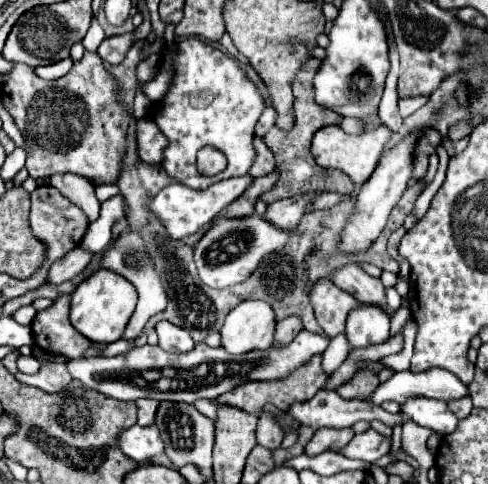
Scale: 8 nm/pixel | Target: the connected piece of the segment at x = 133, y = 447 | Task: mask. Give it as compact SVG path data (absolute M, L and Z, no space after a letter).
M130 426L118 434L116 446L136 462L148 462L152 456L164 452L164 444L156 426Z

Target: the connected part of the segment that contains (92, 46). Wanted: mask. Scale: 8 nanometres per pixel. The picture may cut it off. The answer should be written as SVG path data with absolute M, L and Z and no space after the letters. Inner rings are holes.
M94 20L94 22L92 22L92 26L90 26L90 30L88 30L88 34L86 34L86 38L82 40L82 44L84 44L84 48L86 48L86 50L96 52L104 38L106 38L106 36L104 36L104 32L102 32L100 24Z

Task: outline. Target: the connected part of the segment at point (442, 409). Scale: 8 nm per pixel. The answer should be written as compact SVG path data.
M418 398L418 400L406 400L400 406L400 412L416 422L418 426L436 430L440 434L450 434L456 430L458 418L448 410L448 406L440 400L432 398Z

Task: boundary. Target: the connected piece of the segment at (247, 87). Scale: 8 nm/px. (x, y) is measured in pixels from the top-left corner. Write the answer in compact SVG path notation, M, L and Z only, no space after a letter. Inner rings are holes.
M186 38L178 44L178 54L172 54L176 76L162 102L156 104L154 122L168 138L162 168L170 178L194 190L206 190L214 182L244 176L254 162L254 126L266 108L266 100L258 88L246 80L236 60L208 46L198 38ZM202 146L214 146L228 158L228 168L216 176L202 176L196 168L196 152Z

